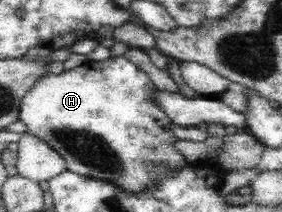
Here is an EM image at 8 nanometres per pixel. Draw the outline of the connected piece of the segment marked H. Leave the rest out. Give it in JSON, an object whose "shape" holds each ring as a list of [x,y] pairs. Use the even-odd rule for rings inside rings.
{"shape":[[[126,57],[87,62],[60,74],[47,73],[37,78],[21,98],[18,120],[25,125],[25,132],[36,135],[64,158],[67,170],[82,177],[110,181],[127,193],[139,193],[147,186],[159,184],[169,169],[180,169],[186,162],[183,155],[171,147],[175,135],[163,126],[172,120],[156,106],[155,90],[148,75]]]}

